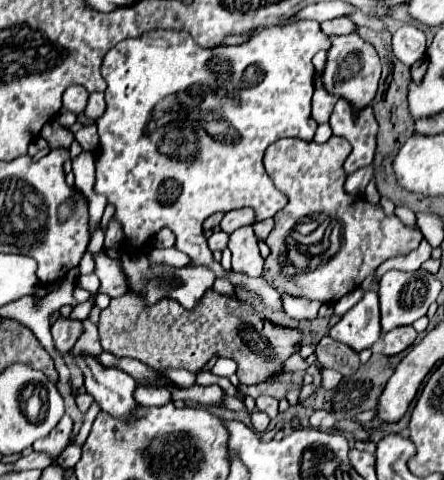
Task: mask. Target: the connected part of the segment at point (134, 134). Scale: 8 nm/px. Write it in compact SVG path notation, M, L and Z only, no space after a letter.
M298 21L298 23L290 23L284 27L266 27L260 29L248 43L244 45L236 45L236 47L214 47L214 49L202 49L200 45L196 45L190 37L190 33L186 31L172 31L172 29L152 29L142 33L136 39L124 39L120 41L116 47L112 47L102 63L102 77L106 79L108 87L104 91L106 95L106 111L104 115L98 119L98 135L100 135L100 157L96 161L96 191L108 197L108 203L112 203L116 207L114 217L124 225L124 249L130 251L138 251L144 249L150 239L162 229L162 227L170 227L176 235L176 249L184 251L186 255L190 255L192 265L206 265L210 267L218 277L224 277L230 283L242 283L246 285L250 291L260 293L264 297L264 301L276 309L282 307L280 295L276 289L272 289L270 285L264 285L261 277L251 278L242 273L224 271L220 267L220 263L214 263L210 249L206 249L206 237L202 235L202 223L212 215L212 213L228 213L232 209L240 209L240 207L250 207L254 209L258 221L270 219L274 217L286 203L288 197L276 189L276 185L270 181L268 173L264 171L262 165L262 157L268 145L272 145L274 141L282 139L282 137L290 137L294 135L296 139L302 141L312 141L318 123L310 117L310 101L312 101L312 93L314 93L314 83L312 83L312 75L314 75L314 65L312 65L312 57L320 51L320 49L330 49L330 41L328 37L320 31L320 25L316 21Z

